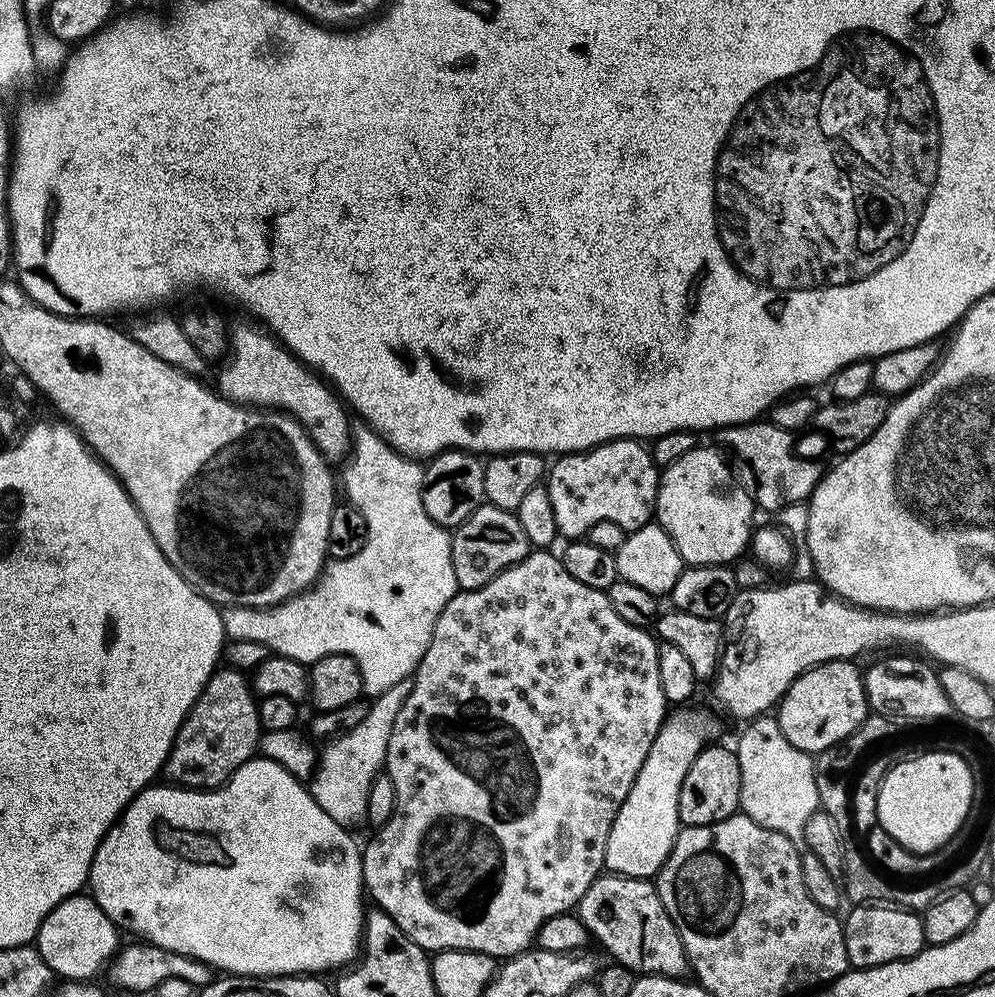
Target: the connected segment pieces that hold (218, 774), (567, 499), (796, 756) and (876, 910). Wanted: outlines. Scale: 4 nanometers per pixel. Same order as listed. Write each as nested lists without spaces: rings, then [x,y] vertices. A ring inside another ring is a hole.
[[[217,667],[182,722],[163,766],[163,775],[182,788],[211,790],[227,784],[247,760],[257,755],[262,731],[257,703],[249,677],[241,669]]]
[[[634,439],[626,440],[610,440],[606,444],[598,444],[595,448],[588,449],[587,452],[570,452],[561,455],[559,458],[553,459],[550,467],[546,472],[546,487],[550,494],[550,507],[554,510],[554,522],[558,524],[560,536],[564,538],[584,538],[587,537],[588,531],[598,522],[609,520],[610,522],[618,522],[618,526],[622,526],[626,530],[633,528],[641,528],[642,525],[649,523],[653,519],[656,510],[656,495],[658,494],[658,486],[660,485],[660,472],[658,465],[652,460],[652,453],[641,441]]]
[[[765,714],[743,725],[744,733],[734,744],[738,766],[742,770],[740,812],[754,822],[788,836],[796,842],[804,835],[809,818],[820,808],[820,795],[816,785],[818,769],[812,765],[813,757],[790,746],[782,734],[779,719]]]
[[[856,906],[851,910],[853,912],[843,917],[842,923],[848,963],[853,969],[908,960],[924,951],[924,921],[917,913],[895,906]]]

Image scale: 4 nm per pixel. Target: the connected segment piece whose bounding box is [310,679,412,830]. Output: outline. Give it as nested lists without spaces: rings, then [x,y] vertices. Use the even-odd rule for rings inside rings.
[[[411,679],[400,681],[397,685],[391,686],[385,693],[371,701],[366,718],[362,718],[362,722],[358,722],[358,726],[354,726],[348,732],[331,737],[325,743],[328,745],[319,749],[316,773],[313,774],[310,781],[312,797],[314,802],[318,802],[318,806],[322,806],[322,810],[326,810],[326,814],[330,814],[330,818],[334,818],[334,822],[343,824],[349,830],[355,829],[355,824],[361,823],[363,825],[367,821],[366,802],[370,798],[370,786],[376,781],[376,777],[381,775],[382,769],[385,767],[384,759],[386,758],[386,750],[390,746],[390,734],[394,730],[398,710],[402,710],[402,702],[406,702],[406,698],[410,698],[411,689]]]

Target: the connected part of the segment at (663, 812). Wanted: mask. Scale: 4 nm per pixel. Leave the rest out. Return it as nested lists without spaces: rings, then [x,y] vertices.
[[[692,706],[677,707],[665,719],[654,738],[654,746],[650,746],[650,754],[646,754],[646,762],[642,762],[642,770],[638,770],[638,778],[634,778],[634,786],[630,786],[630,794],[626,794],[626,802],[622,802],[614,818],[604,859],[609,873],[655,877],[674,846],[676,834],[682,827],[678,814],[678,790],[682,790],[682,778],[686,778],[690,762],[694,762],[709,739],[707,718],[688,707]]]

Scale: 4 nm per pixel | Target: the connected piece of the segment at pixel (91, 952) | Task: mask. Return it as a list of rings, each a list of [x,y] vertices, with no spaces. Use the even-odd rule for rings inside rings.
[[[88,894],[66,898],[47,916],[36,931],[34,947],[46,966],[65,981],[91,981],[100,971],[109,967],[118,951],[118,929],[112,919]]]

